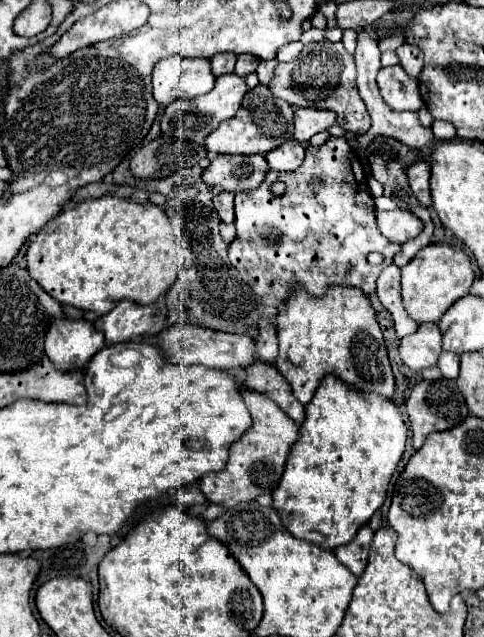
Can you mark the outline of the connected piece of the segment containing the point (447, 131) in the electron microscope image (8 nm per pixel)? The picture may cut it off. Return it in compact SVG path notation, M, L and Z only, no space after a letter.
M435 120L433 126L431 126L431 130L433 130L433 134L435 134L437 140L451 140L451 138L455 138L453 124L443 122L443 120Z

